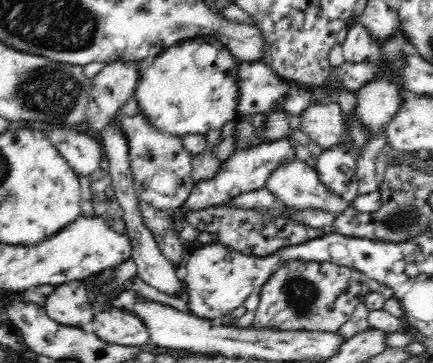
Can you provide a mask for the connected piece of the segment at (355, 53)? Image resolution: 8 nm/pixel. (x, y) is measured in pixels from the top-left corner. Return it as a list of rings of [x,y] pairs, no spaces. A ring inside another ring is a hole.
[[[359,22],[347,30],[346,38],[341,46],[344,50],[344,60],[348,63],[362,63],[379,54],[379,48],[372,43],[370,30]]]

